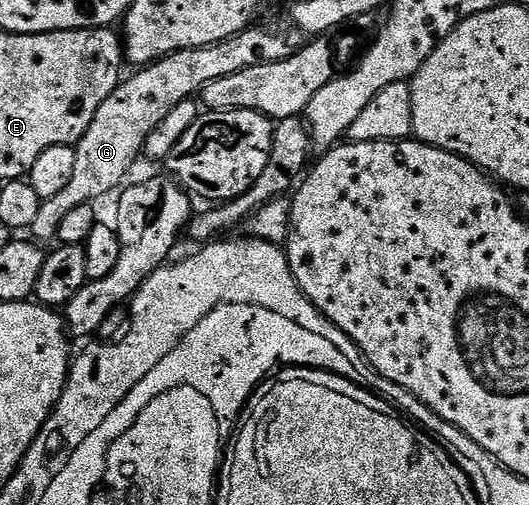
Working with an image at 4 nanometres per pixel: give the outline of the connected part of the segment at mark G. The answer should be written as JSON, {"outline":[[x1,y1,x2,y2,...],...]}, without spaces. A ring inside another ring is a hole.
{"outline":[[253,25,247,31,238,33,221,43,205,47,191,47,164,55,156,62,148,64,147,67,139,68,135,72,137,75,132,75,129,79,127,76,116,86,114,93,110,93,110,97,106,97,106,101,102,101,102,105,98,105,98,113,94,113,94,121,90,121,90,129,86,129,84,136,74,145,76,148,74,177,70,177,70,185,66,185,66,189,62,189,62,193,41,202,38,217,34,217,34,225,30,228,31,238,37,244,48,245,51,239,55,240,59,236,62,220,72,210,78,209,78,205,95,204,96,199,102,198,103,195,108,195,111,191,119,192,124,187,124,178,130,170,130,165,133,165,134,161,144,154,146,137,150,137,150,133,154,133,154,129,158,129,158,125,162,125,162,120,169,115,170,109,174,109,174,105,182,105,182,101,199,96,204,87,210,85,210,81,231,77,234,73,242,73,243,70,252,69,254,66,286,62,288,58,294,57,300,51,302,35,299,30,267,31,266,28,260,26]]}

